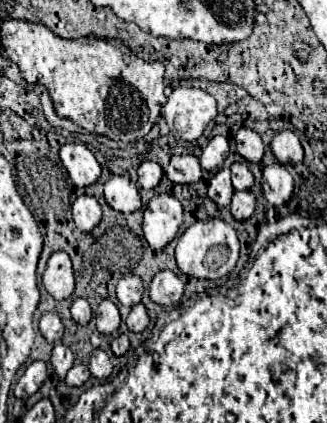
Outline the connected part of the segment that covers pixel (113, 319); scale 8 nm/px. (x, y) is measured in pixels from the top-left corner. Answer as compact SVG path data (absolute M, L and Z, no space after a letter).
M109 299L101 301L99 311L97 311L97 329L99 329L99 333L111 335L119 329L119 323L121 323L121 315L119 315L117 305Z

